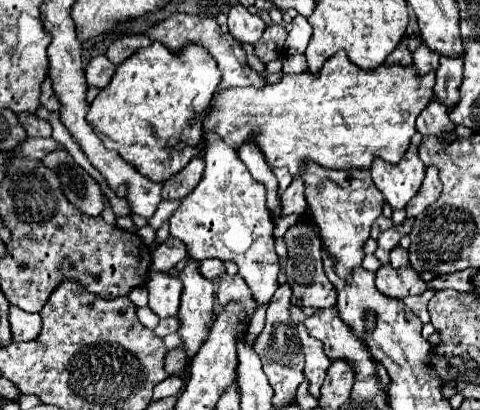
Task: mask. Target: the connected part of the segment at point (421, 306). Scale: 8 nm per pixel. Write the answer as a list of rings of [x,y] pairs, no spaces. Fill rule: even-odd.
[[[426,290],[422,292],[420,296],[410,296],[410,298],[404,298],[404,306],[410,308],[422,324],[428,324],[430,322],[430,314],[428,314],[428,302],[430,298],[434,296],[434,290]]]

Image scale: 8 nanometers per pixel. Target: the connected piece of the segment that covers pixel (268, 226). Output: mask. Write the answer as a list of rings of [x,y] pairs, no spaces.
[[[208,134],[204,162],[206,170],[200,184],[180,200],[178,210],[170,218],[170,234],[186,244],[190,258],[220,258],[224,262],[234,262],[240,276],[252,288],[256,302],[270,302],[278,288],[280,268],[272,234],[274,218],[266,208],[266,188],[252,180],[244,162],[228,144],[220,144],[216,134]]]

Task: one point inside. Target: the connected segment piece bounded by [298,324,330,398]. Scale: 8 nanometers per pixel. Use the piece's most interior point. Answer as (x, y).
(317, 362)

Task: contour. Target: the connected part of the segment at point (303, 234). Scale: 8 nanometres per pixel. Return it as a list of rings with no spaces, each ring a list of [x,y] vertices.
[[[300,220],[288,228],[284,234],[284,242],[288,246],[288,260],[286,260],[286,276],[288,284],[292,286],[292,304],[294,306],[312,306],[312,308],[332,308],[336,306],[336,288],[326,278],[322,268],[322,242],[318,236],[318,228],[310,220]]]

